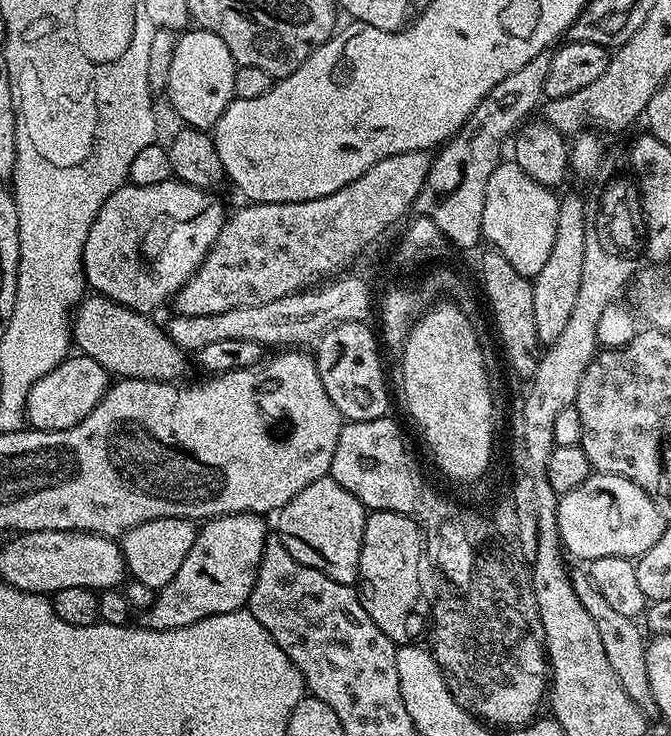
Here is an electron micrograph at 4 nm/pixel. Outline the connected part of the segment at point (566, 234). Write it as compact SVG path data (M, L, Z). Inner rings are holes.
M579 195L564 196L560 201L560 213L556 219L556 238L546 266L532 280L534 290L534 320L541 341L551 342L566 330L574 304L578 302L578 288L582 286L583 202Z

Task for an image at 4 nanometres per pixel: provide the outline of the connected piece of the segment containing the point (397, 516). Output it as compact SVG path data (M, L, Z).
M388 509L380 511L369 511L366 518L366 526L362 534L362 554L360 555L360 579L358 581L358 591L360 601L374 618L374 626L386 634L397 644L411 645L419 641L420 631L425 631L426 620L416 613L416 603L420 600L420 556L422 560L422 529L411 515L406 513L394 513Z

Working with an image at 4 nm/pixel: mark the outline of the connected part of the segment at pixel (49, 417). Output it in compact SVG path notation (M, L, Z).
M83 354L69 355L50 374L38 378L34 386L30 386L24 415L27 423L37 432L57 432L58 430L70 430L70 426L78 426L82 418L102 402L102 398L108 393L110 387L110 373L105 368L98 366L94 358Z

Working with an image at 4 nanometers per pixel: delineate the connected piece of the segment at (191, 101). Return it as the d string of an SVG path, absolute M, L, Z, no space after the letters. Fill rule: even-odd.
M192 26L177 35L174 59L170 61L168 71L166 97L187 127L215 129L218 118L222 118L226 106L230 106L234 99L234 74L237 67L236 59L230 54L226 42L218 38L218 34Z

